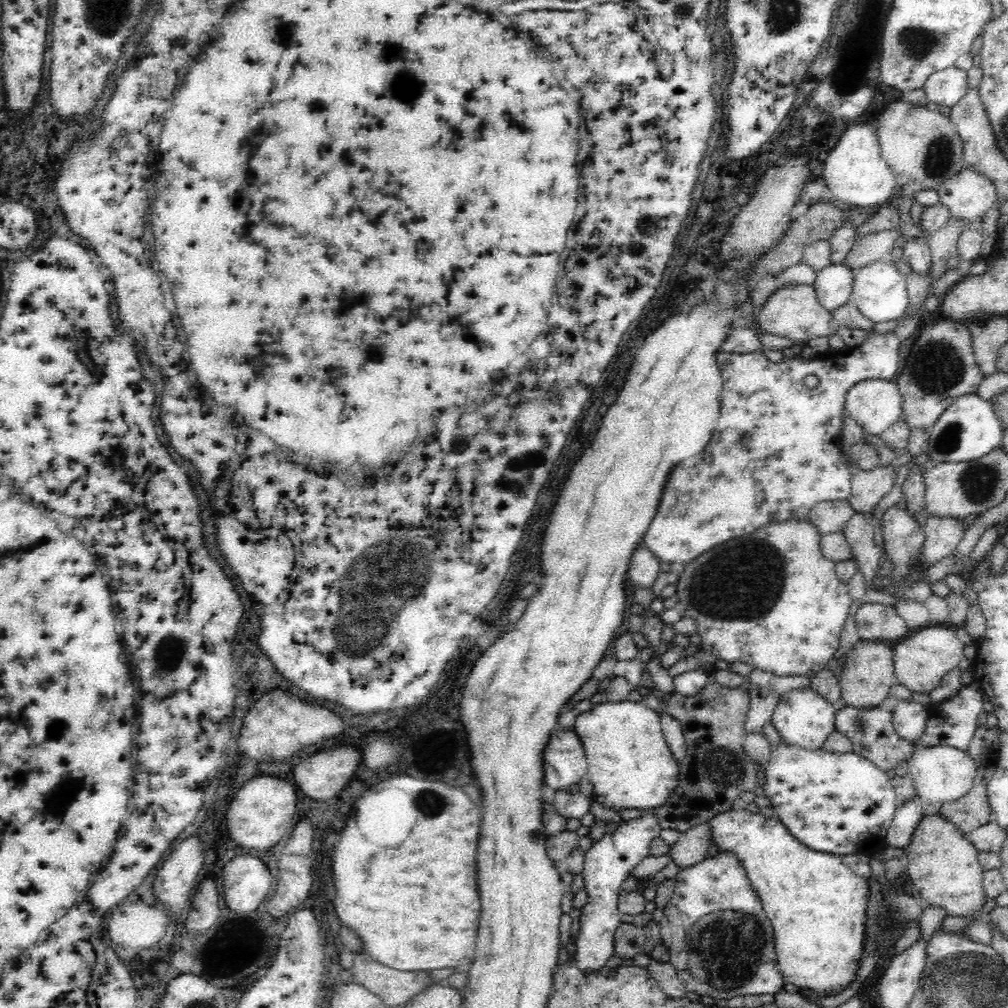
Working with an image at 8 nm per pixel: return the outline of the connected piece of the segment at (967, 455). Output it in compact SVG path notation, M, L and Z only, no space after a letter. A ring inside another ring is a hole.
M977 393L962 395L954 400L938 417L931 430L925 453L930 457L929 465L980 459L999 448L1003 436L1002 425L994 414L993 403L982 399Z

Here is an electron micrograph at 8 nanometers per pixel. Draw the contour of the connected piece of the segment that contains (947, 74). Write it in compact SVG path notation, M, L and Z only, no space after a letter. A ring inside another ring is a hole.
M955 66L933 72L923 87L928 101L940 106L954 106L966 95L969 84L966 71Z

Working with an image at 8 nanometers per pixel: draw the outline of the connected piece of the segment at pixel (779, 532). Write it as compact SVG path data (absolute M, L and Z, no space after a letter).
M806 518L799 521L786 521L778 524L766 524L758 528L758 532L746 534L742 538L728 540L726 544L718 544L710 548L710 552L704 552L692 560L690 564L683 565L682 574L677 581L677 598L679 608L683 616L691 617L697 624L697 633L701 636L700 649L712 653L720 660L728 663L740 661L750 664L752 670L760 669L774 673L776 676L804 675L811 677L820 669L824 669L833 662L834 652L838 648L840 631L844 626L844 621L848 616L850 604L853 600L849 595L847 584L840 581L836 574L835 563L828 561L820 550L820 531Z

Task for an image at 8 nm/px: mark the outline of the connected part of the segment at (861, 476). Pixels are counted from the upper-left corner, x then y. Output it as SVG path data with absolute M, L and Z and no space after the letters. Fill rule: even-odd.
M850 461L851 492L848 500L855 513L870 515L874 507L884 498L894 486L896 473L892 464L873 470L859 470L853 461Z

